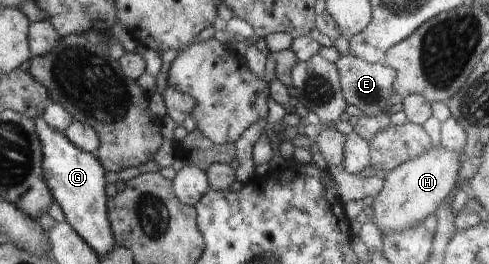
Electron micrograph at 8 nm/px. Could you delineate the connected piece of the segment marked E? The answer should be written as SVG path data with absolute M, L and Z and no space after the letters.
M352 54L340 56L336 61L340 85L348 107L360 109L366 116L374 117L382 114L389 105L390 97L395 93L392 89L396 73L394 69L384 63L368 63Z

